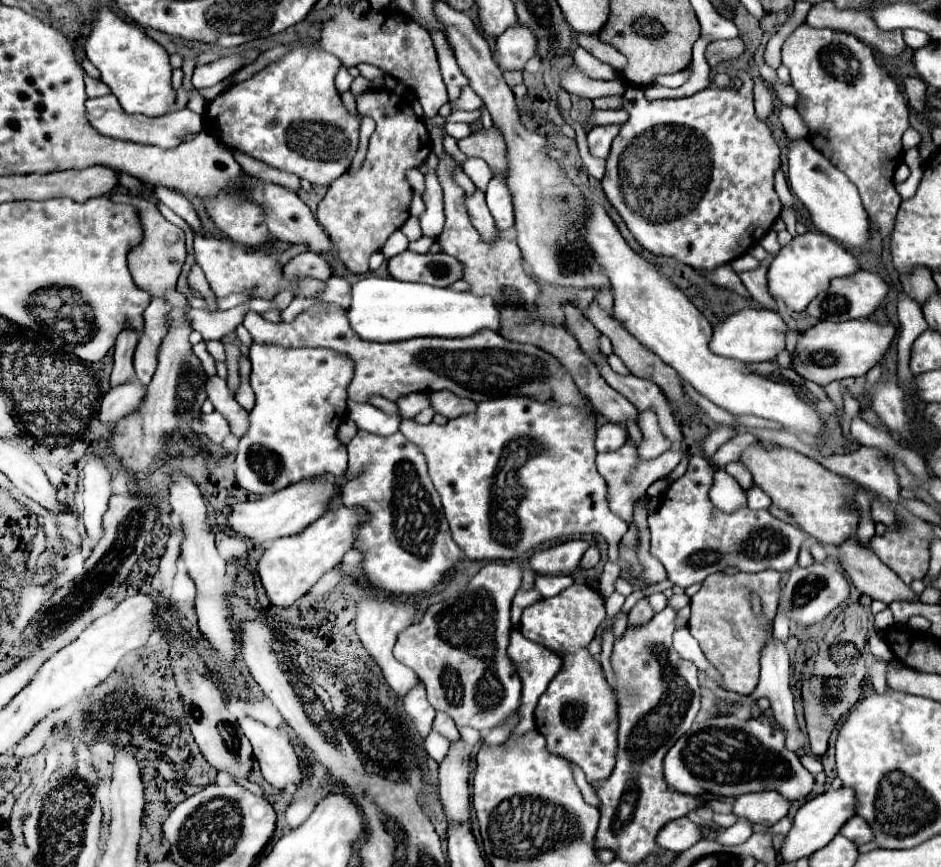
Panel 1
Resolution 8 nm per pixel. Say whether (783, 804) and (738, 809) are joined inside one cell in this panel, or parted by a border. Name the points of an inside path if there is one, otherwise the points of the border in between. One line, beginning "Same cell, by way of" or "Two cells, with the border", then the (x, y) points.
Same cell, by way of (760, 802)

